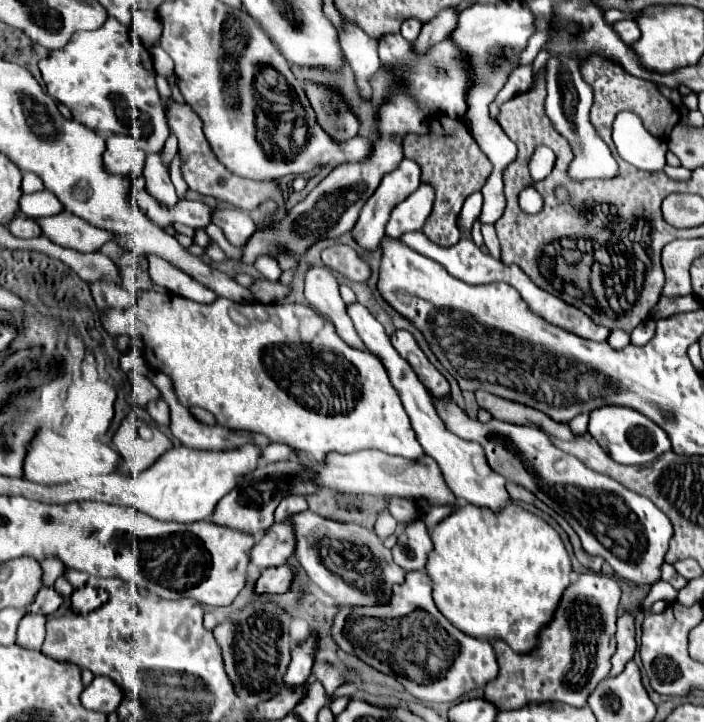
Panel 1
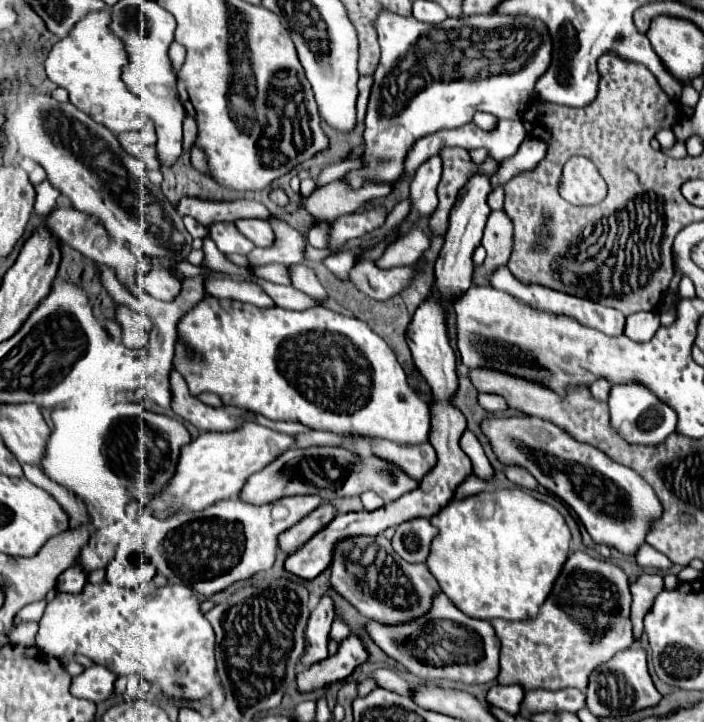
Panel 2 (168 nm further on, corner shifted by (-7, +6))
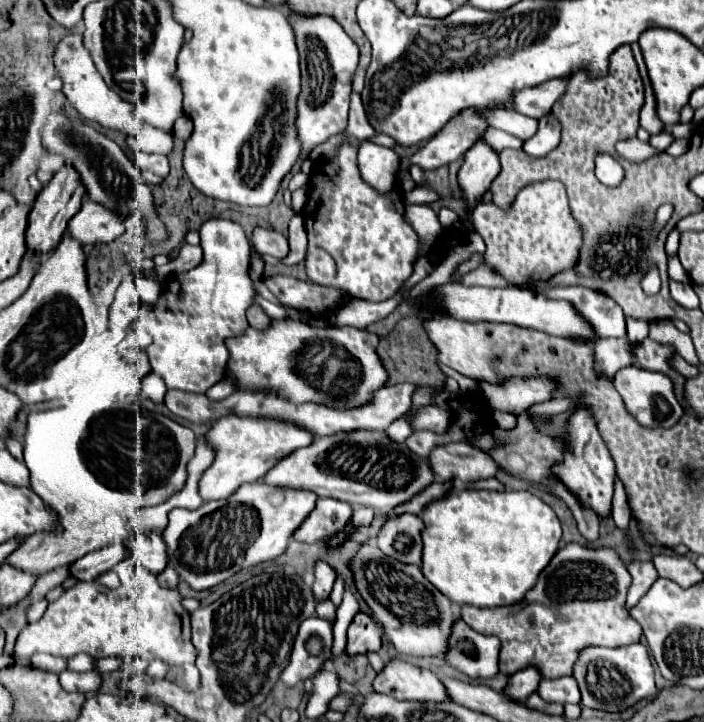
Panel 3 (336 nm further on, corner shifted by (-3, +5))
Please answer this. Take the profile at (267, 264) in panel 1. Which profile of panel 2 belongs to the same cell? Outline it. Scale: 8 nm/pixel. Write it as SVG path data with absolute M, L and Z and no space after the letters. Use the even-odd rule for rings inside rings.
M216 223L210 225L210 237L216 243L216 247L226 255L226 253L240 253L240 255L248 255L254 245L248 237L244 237L234 223Z

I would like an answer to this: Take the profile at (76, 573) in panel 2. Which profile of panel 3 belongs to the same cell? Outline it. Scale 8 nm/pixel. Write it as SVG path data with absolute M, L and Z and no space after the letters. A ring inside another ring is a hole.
M122 544L116 546L106 546L100 548L92 554L86 554L84 558L78 558L76 562L70 564L70 576L80 582L90 582L96 580L102 572L110 570L118 562L122 562L128 556L128 550Z

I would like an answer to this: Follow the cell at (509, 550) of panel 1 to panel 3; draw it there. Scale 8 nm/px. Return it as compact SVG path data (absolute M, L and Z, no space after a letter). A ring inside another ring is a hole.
M452 488L442 500L432 502L420 512L426 528L422 532L424 556L422 572L426 578L452 600L452 604L496 608L524 600L524 594L536 586L536 578L556 554L562 538L560 520L548 504L530 492L492 492Z

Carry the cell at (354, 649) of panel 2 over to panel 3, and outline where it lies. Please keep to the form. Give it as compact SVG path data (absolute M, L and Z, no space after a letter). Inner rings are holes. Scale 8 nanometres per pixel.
M358 612L348 626L348 642L346 642L346 654L358 656L368 652L380 650L380 628L376 626L374 618Z

